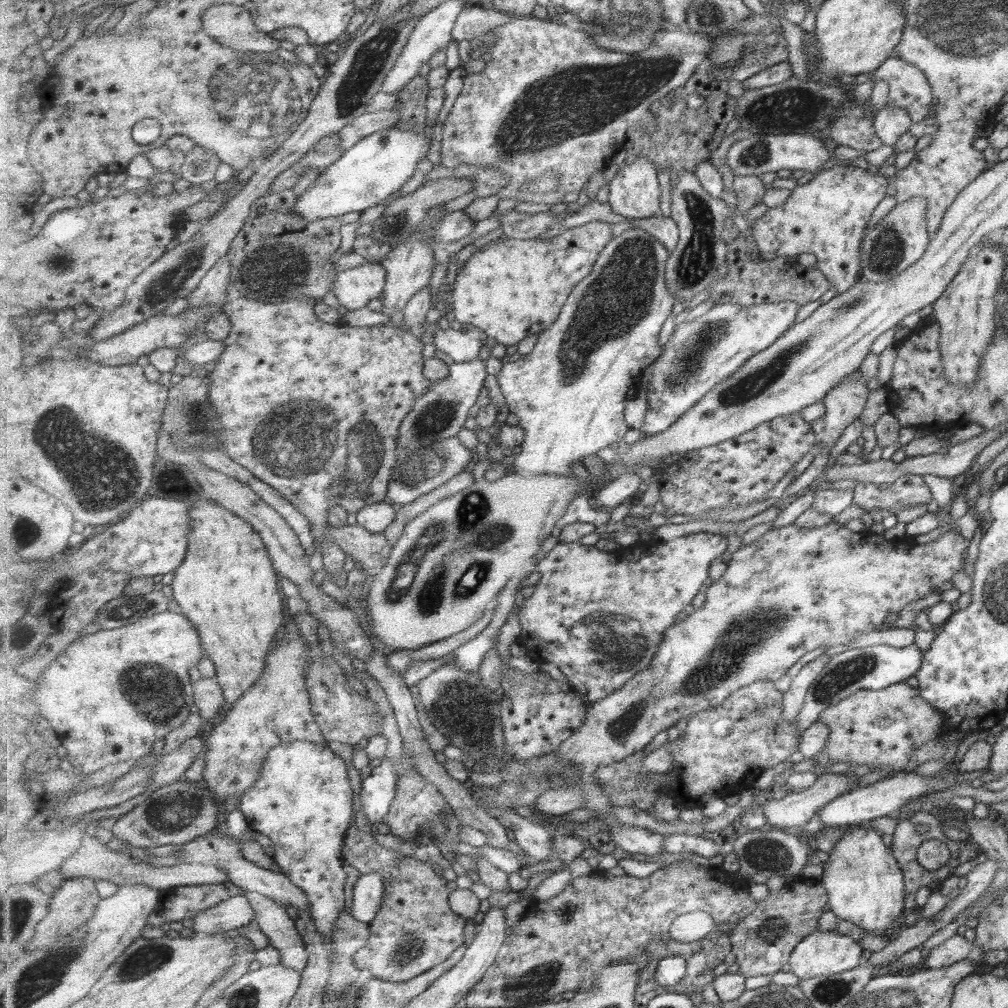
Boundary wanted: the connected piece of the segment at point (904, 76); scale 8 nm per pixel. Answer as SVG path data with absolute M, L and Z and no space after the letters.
M894 55L886 58L873 71L872 82L887 82L888 101L885 106L901 107L910 121L917 124L932 115L932 92L925 75L918 68Z

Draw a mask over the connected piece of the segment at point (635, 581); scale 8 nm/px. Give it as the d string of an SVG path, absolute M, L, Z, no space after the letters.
M707 532L674 538L665 543L661 541L657 543L657 546L647 546L641 554L639 554L639 547L639 545L635 544L634 547L629 548L629 551L621 554L621 559L619 559L617 551L607 552L599 550L594 545L587 546L577 541L572 543L560 542L537 563L536 571L542 574L541 579L535 584L536 589L533 596L526 598L519 610L518 617L521 621L524 635L519 636L516 641L527 648L527 655L535 662L547 660L554 663L559 670L565 672L568 680L575 682L577 690L581 692L581 696L589 705L604 699L615 691L619 691L635 675L649 668L652 658L660 649L660 644L664 639L664 632L675 624L677 614L681 614L685 610L685 606L693 602L693 598L701 592L701 588L704 587L703 584L707 582L707 578L710 578L711 563L716 558L719 558L721 554L730 551L726 537L721 536L721 534L708 534Z

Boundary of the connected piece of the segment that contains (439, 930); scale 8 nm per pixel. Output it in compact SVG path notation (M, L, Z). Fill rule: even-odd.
M362 809L354 816L344 846L344 860L361 875L381 873L385 883L384 901L370 922L368 946L354 956L361 970L368 970L375 979L407 982L443 964L465 942L464 916L450 907L452 893L447 881L431 864L402 855L395 849L381 846L371 834L370 820Z

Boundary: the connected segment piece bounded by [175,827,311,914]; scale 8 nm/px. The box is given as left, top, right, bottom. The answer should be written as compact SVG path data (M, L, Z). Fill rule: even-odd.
M220 827L213 832L202 837L197 837L191 842L185 843L184 847L178 852L180 863L184 864L213 864L221 869L225 869L229 873L229 879L233 884L240 886L242 889L251 892L259 892L259 894L271 897L279 904L285 906L293 906L296 910L303 909L310 914L310 902L307 893L293 884L284 873L279 874L273 870L266 870L261 866L256 866L253 862L246 860L242 855L241 845L237 838L233 838L230 834Z

